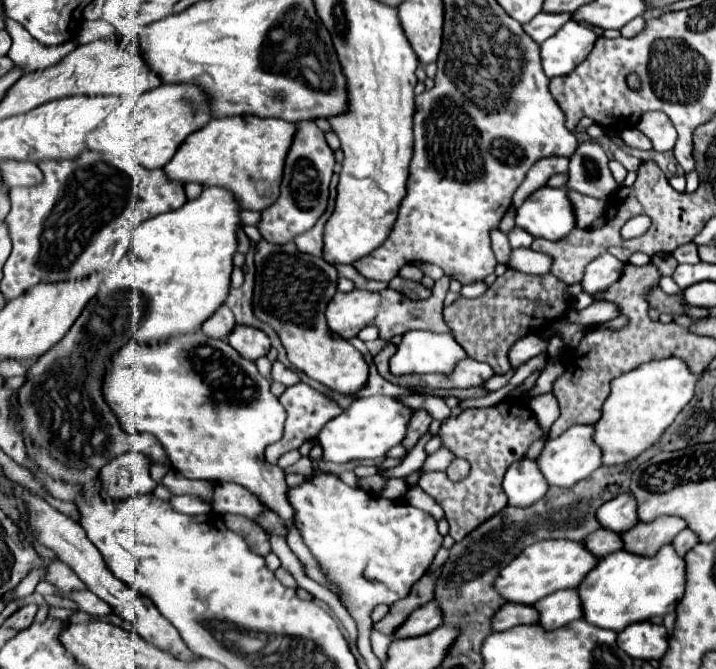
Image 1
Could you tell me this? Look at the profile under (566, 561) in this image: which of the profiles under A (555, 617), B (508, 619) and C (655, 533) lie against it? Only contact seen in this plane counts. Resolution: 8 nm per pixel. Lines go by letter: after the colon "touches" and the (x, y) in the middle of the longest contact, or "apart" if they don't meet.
A: touches (554, 591)
B: touches (519, 602)
C: apart

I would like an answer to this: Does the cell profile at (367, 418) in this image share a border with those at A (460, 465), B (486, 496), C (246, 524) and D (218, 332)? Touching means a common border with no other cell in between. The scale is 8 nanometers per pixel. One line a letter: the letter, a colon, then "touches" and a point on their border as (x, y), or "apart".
A: apart
B: touches (405, 403)
C: apart
D: apart

